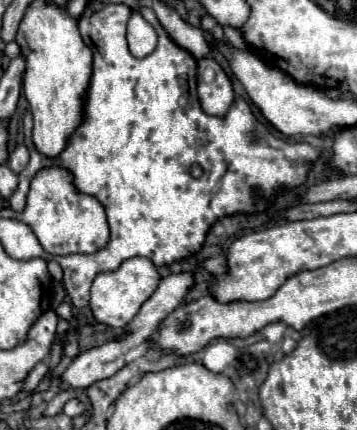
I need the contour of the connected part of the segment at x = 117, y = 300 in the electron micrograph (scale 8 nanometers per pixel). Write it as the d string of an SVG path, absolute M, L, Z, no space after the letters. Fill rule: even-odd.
M143 258L125 260L115 272L99 274L93 280L91 300L89 300L89 308L93 312L95 322L105 324L111 332L123 330L133 320L135 312L139 312L141 304L151 296L151 292L155 292L159 280L161 280L161 276L159 276L157 268L151 264L151 260L143 260Z

